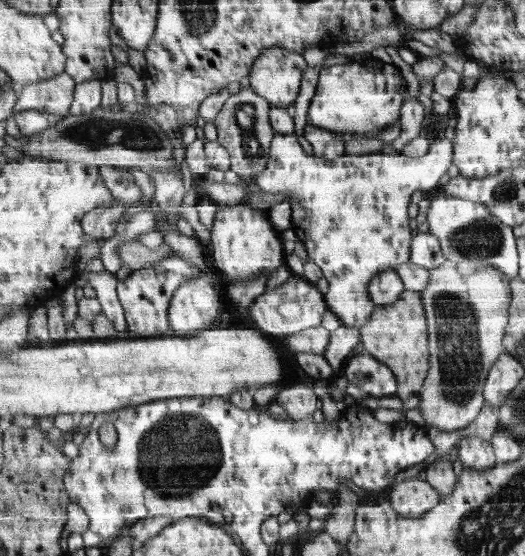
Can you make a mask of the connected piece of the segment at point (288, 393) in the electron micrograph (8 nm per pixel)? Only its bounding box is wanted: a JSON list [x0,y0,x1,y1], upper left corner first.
[277,384,318,420]

